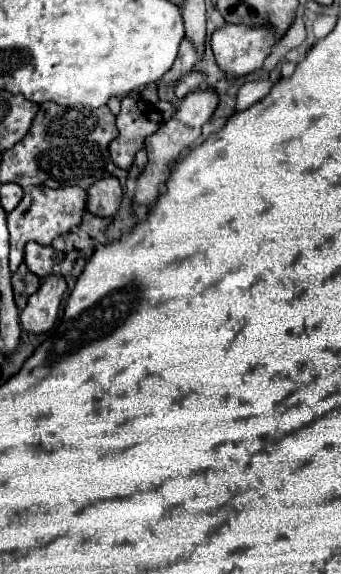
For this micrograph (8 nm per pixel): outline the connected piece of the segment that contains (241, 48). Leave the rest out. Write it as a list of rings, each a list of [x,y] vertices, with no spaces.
[[[225,22],[221,28],[217,28],[211,36],[211,50],[215,54],[215,60],[219,68],[227,74],[241,76],[255,72],[263,66],[263,60],[271,54],[273,44],[277,42],[277,36],[269,24],[261,26],[245,26],[245,24],[229,24]]]

